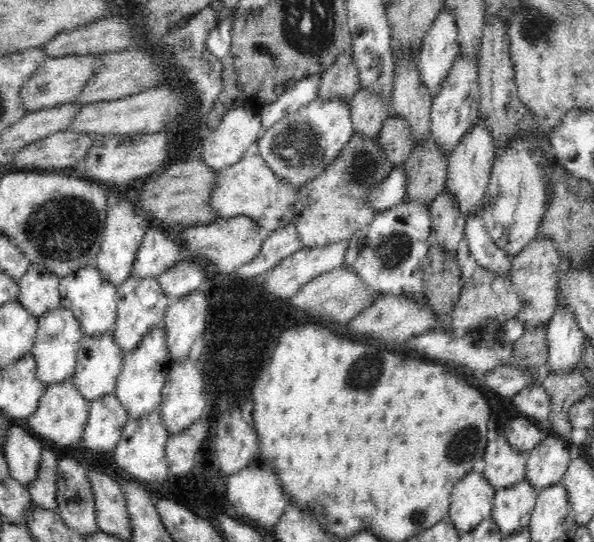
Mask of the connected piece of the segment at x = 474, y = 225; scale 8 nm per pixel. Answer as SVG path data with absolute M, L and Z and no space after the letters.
M475 212L466 218L464 235L467 237L470 254L476 263L493 273L510 275L512 260L500 250L485 227L482 216Z

